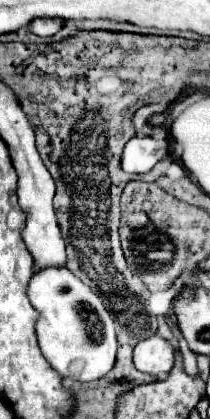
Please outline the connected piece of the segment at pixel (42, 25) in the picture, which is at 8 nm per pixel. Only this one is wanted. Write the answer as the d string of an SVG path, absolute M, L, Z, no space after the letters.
M40 18L40 20L32 20L32 24L28 24L28 30L38 36L52 36L60 28L62 28L60 18Z

